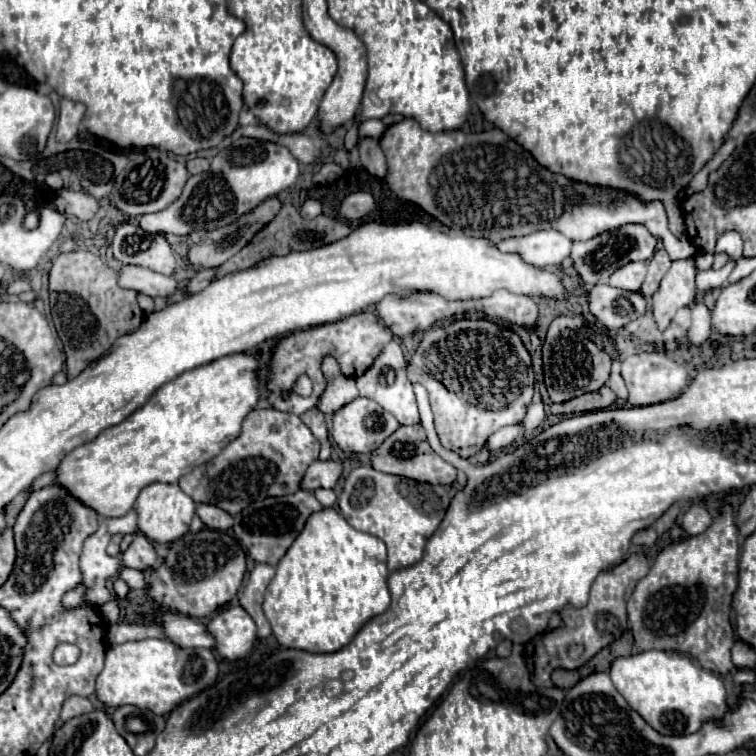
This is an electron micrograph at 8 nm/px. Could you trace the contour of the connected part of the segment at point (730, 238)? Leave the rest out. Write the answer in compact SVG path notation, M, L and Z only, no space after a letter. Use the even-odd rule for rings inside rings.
M729 232L729 234L723 234L723 236L717 240L715 254L724 252L737 260L743 256L741 254L743 246L744 242L741 236L739 236L737 232Z

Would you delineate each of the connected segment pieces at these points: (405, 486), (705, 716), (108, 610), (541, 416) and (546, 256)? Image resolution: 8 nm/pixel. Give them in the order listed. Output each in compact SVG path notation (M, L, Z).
M359 466L345 478L337 504L353 528L373 534L387 544L387 568L399 570L421 560L429 536L445 516L449 494L443 486L419 484L415 480L377 472L373 466Z
M645 650L625 658L615 658L609 670L613 684L621 696L657 730L665 736L683 736L701 730L709 720L719 720L727 712L723 682L699 668L691 658L673 650Z
M111 600L111 602L103 604L103 606L101 606L101 616L105 618L107 624L115 624L117 618L119 618L119 606L117 606L117 602Z
M542 401L532 404L526 414L523 421L525 433L530 435L534 432L539 425L545 420L546 414L544 410L544 404Z
M539 230L529 236L509 238L497 244L503 252L517 252L521 258L533 266L559 266L563 258L571 252L571 240L559 230Z

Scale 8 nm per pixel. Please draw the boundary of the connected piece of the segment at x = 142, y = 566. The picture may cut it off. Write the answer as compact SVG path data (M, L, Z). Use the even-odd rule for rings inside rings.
M135 534L131 546L121 554L121 562L127 568L149 572L157 562L157 552L143 534Z

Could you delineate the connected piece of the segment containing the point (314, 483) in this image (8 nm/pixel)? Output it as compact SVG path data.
M317 460L307 468L301 488L311 490L311 492L317 490L317 488L335 488L341 474L343 474L341 462L335 462L335 460L321 462L321 460Z

